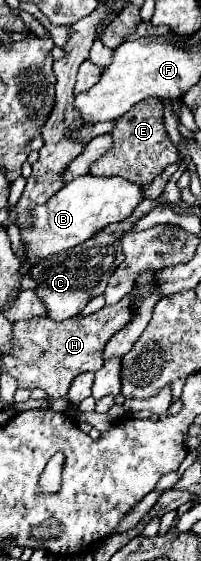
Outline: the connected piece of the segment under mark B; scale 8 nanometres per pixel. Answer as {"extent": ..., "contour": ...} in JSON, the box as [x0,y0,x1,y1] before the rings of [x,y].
{"extent":[20,175,142,265],"contour":[[[92,175],[76,177],[74,181],[66,183],[56,195],[52,195],[48,203],[32,207],[32,215],[34,215],[32,225],[28,229],[20,229],[26,261],[30,261],[30,265],[38,265],[48,257],[54,257],[62,251],[68,251],[88,241],[106,225],[130,217],[136,205],[140,203],[140,199],[142,199],[140,185],[130,183],[128,179],[92,177]]]}

